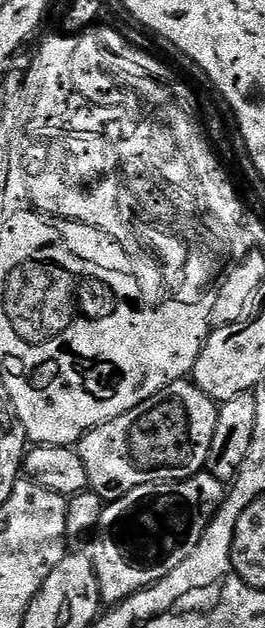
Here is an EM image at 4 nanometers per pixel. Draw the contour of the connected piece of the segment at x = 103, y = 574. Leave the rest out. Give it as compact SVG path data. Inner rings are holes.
M200 474L190 480L176 480L174 484L137 486L137 490L125 494L121 499L110 501L103 509L99 527L93 533L92 548L89 549L91 564L99 583L100 601L107 606L121 604L134 592L150 588L152 584L177 570L177 566L181 566L181 562L185 562L185 558L193 554L197 542L201 542L201 534L207 529L208 522L218 512L224 499L224 481L213 478L210 474Z

